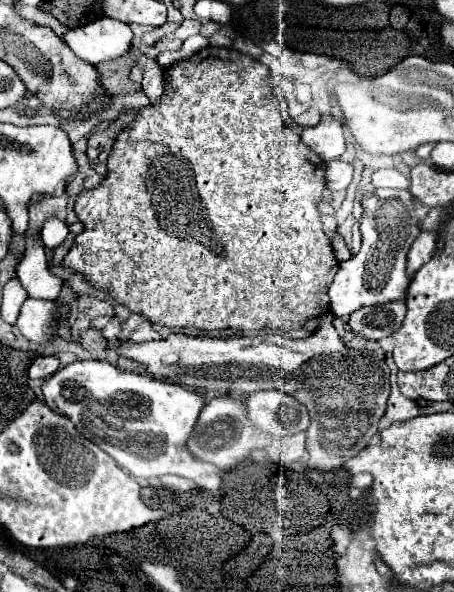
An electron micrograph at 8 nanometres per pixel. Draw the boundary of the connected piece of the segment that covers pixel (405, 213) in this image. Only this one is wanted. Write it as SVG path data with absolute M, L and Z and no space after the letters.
M378 189L362 199L362 207L362 247L356 255L352 255L352 259L340 263L334 283L328 289L332 301L330 309L338 317L347 317L364 305L388 303L392 299L390 295L404 297L410 283L406 277L406 253L420 233L410 191Z

